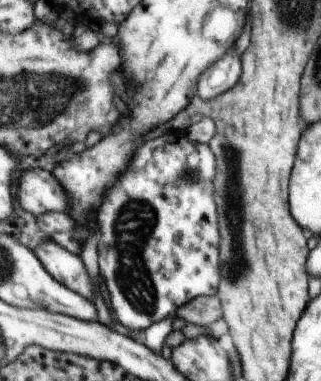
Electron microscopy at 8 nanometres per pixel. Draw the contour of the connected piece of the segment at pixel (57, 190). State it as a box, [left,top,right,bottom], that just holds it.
[18,168,70,218]

